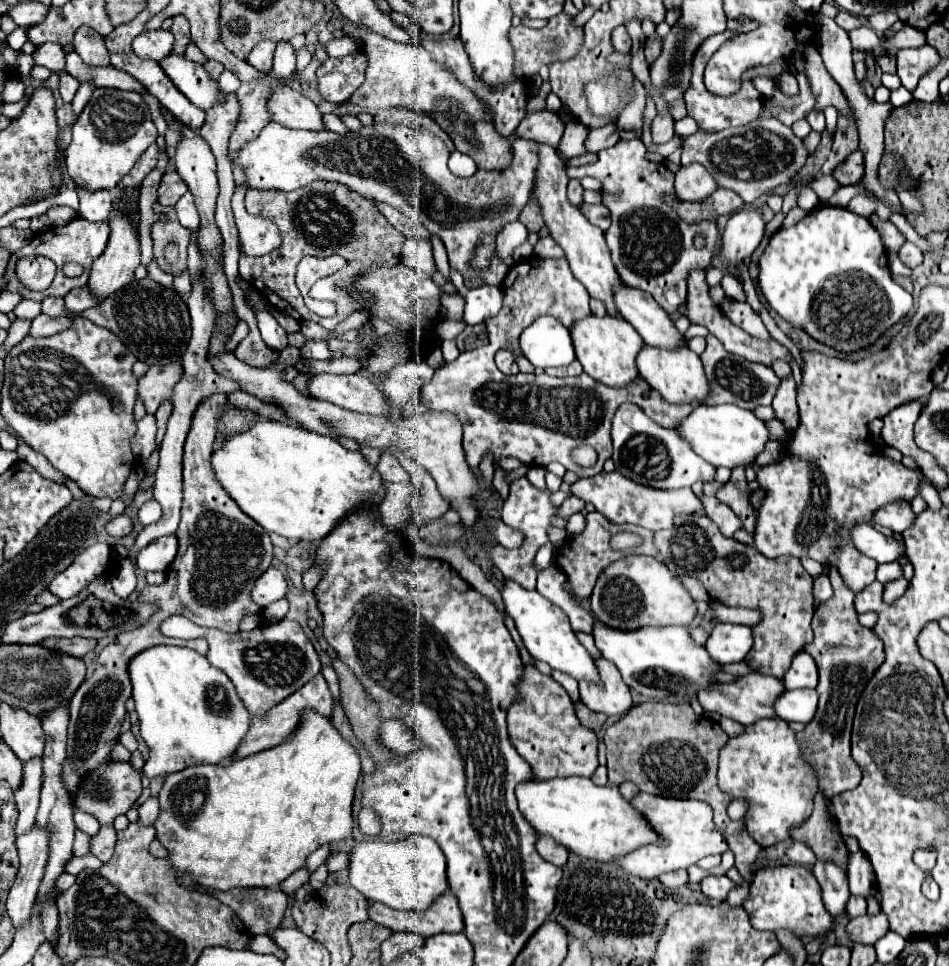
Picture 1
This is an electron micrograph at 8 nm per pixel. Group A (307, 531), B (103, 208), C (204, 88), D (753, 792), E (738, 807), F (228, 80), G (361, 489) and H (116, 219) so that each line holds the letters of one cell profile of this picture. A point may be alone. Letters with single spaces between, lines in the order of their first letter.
A G
B
C
D
E
F
H

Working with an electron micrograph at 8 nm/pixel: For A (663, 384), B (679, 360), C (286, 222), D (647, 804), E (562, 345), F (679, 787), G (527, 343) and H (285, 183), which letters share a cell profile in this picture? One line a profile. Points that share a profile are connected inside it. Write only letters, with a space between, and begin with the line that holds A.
A B
C
D
E G
F
H

